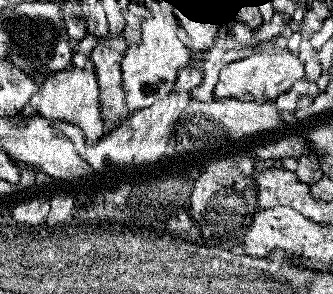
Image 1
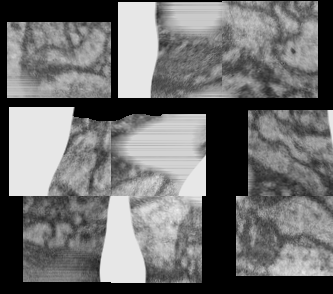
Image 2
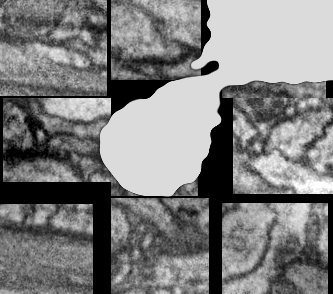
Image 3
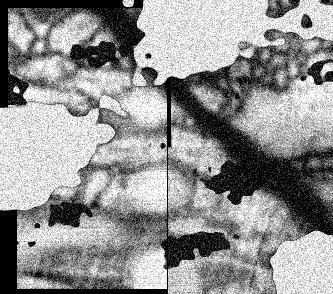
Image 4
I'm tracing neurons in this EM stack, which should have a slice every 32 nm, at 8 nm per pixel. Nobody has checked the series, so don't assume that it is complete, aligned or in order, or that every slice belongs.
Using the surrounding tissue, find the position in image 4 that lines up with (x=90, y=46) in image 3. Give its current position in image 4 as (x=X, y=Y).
(x=230, y=214)

